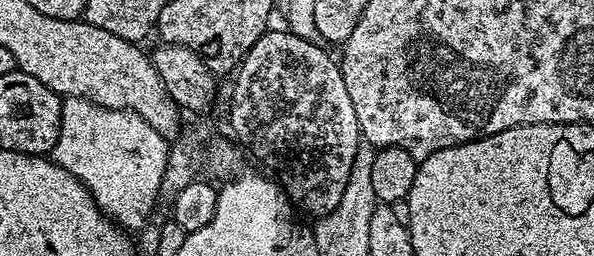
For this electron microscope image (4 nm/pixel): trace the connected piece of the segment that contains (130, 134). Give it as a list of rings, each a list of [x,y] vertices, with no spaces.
[[[80,97],[62,98],[61,127],[59,138],[53,150],[53,160],[69,175],[73,175],[91,193],[104,217],[111,218],[124,231],[138,231],[152,220],[155,200],[160,200],[159,188],[163,182],[163,172],[167,162],[168,138],[161,136],[141,115],[124,109],[110,109],[95,105]]]

